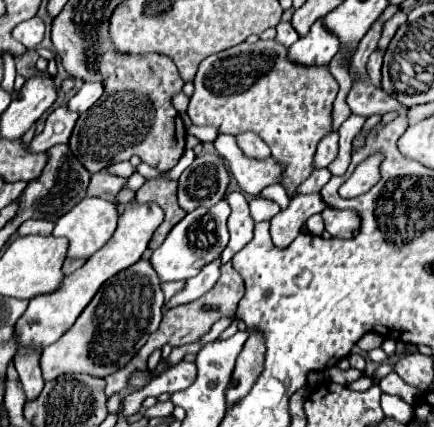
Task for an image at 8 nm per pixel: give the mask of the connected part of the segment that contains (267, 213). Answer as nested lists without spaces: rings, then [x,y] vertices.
[[[254,197],[250,201],[250,213],[252,213],[254,221],[270,221],[276,213],[280,213],[280,205],[272,199]]]

